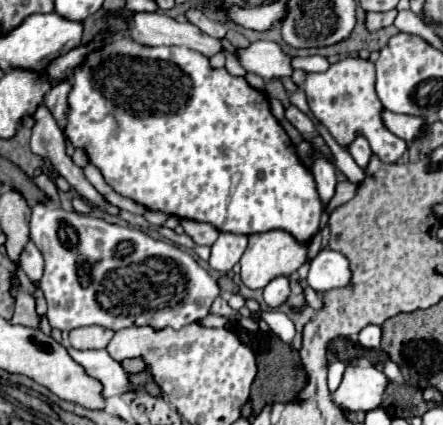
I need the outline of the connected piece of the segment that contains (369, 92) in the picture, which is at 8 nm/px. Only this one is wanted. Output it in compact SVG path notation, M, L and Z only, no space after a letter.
M343 58L323 74L307 74L303 90L307 94L307 102L313 116L329 130L329 134L337 140L337 144L347 146L353 142L357 134L363 134L369 140L371 150L383 162L397 162L407 150L405 140L391 134L381 122L383 104L375 94L373 62L361 60L361 58Z

